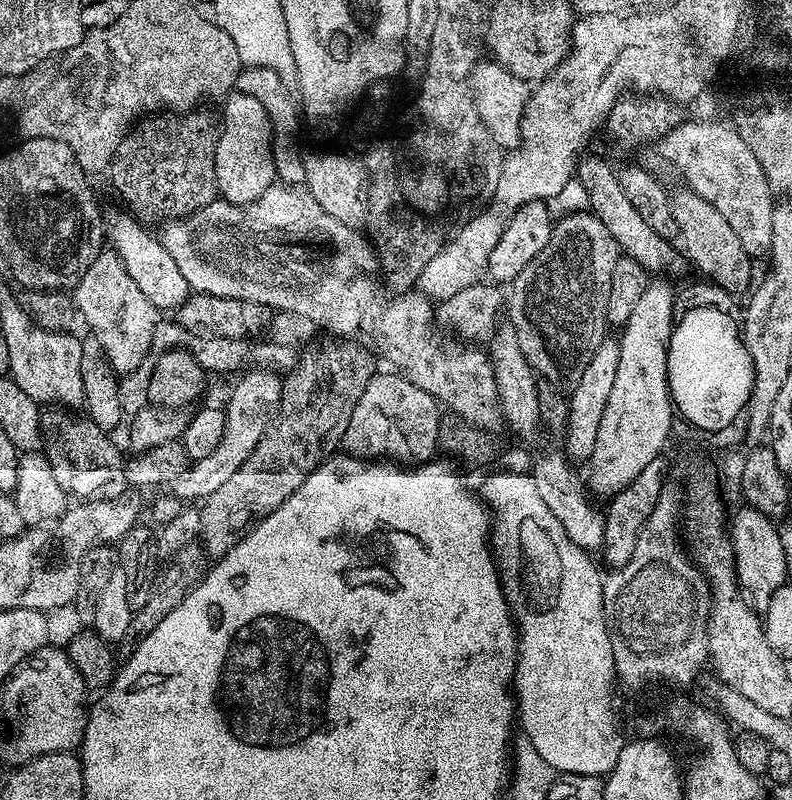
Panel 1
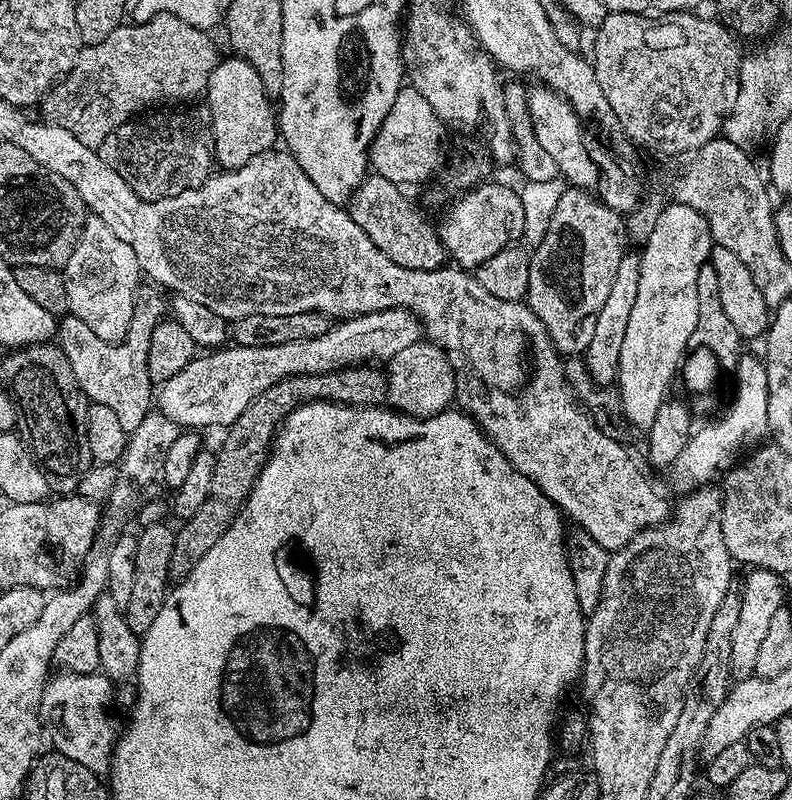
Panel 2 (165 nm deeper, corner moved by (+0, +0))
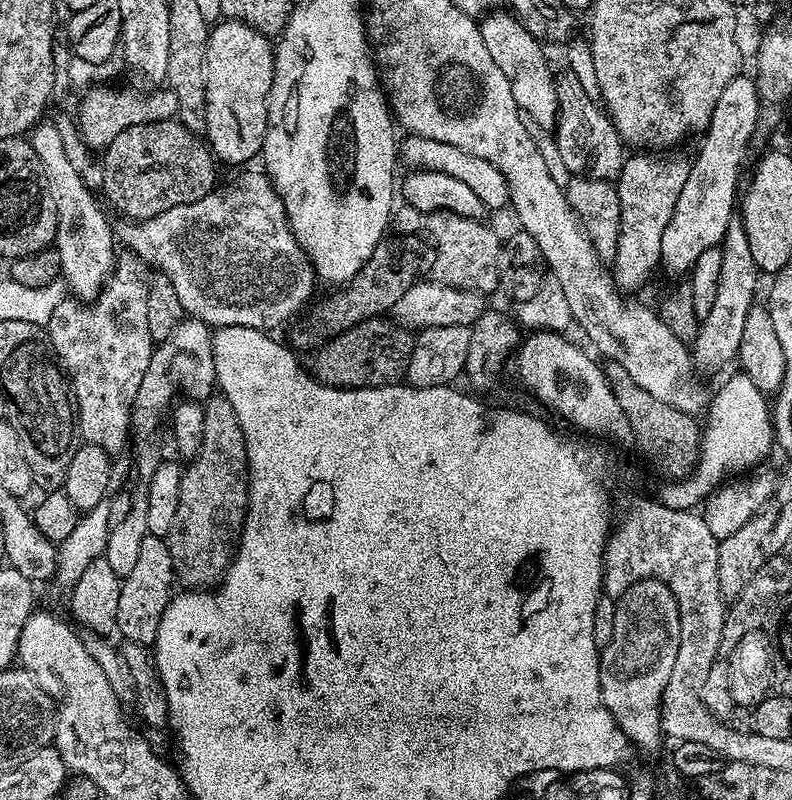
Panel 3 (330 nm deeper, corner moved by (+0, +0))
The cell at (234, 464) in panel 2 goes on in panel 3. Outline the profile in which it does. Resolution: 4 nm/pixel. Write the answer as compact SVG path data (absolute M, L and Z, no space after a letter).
M375 316L366 322L358 322L358 326L350 326L350 330L315 349L313 356L316 357L310 363L310 371L320 383L329 384L331 388L381 388L399 384L408 375L410 354L414 354L415 345L416 337L409 329L400 327L391 319Z

